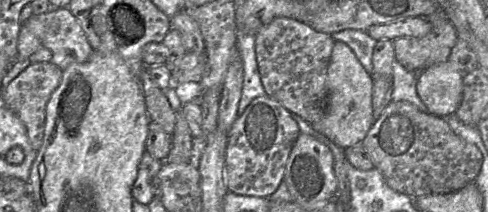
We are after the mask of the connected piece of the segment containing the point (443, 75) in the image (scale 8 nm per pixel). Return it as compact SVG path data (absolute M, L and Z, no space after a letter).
M449 61L424 69L417 76L417 94L427 112L438 117L454 114L463 96L463 76Z

